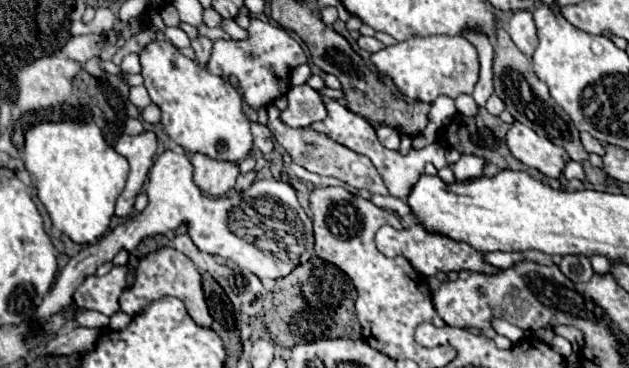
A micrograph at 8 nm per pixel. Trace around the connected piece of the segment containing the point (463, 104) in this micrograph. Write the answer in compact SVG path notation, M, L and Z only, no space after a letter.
M468 94L456 98L456 108L458 108L458 112L462 112L462 114L466 114L466 116L474 116L474 114L478 112L478 104L476 104L474 98L468 96Z

